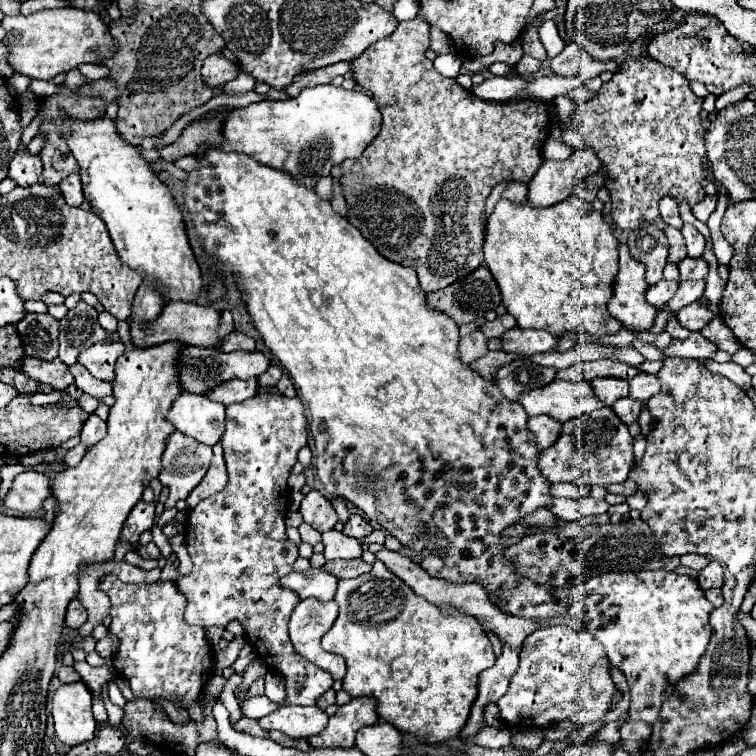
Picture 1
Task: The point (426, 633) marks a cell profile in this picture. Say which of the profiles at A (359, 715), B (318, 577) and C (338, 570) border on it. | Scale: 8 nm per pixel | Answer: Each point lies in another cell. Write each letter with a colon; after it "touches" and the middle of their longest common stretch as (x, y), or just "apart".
A: touches (374, 702)
B: touches (336, 589)
C: touches (358, 576)

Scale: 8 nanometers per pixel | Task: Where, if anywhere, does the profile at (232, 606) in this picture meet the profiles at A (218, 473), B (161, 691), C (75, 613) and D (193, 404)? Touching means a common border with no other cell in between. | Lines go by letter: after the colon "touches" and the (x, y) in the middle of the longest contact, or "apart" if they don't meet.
A: touches (226, 482)
B: touches (184, 606)
C: apart
D: touches (224, 425)

